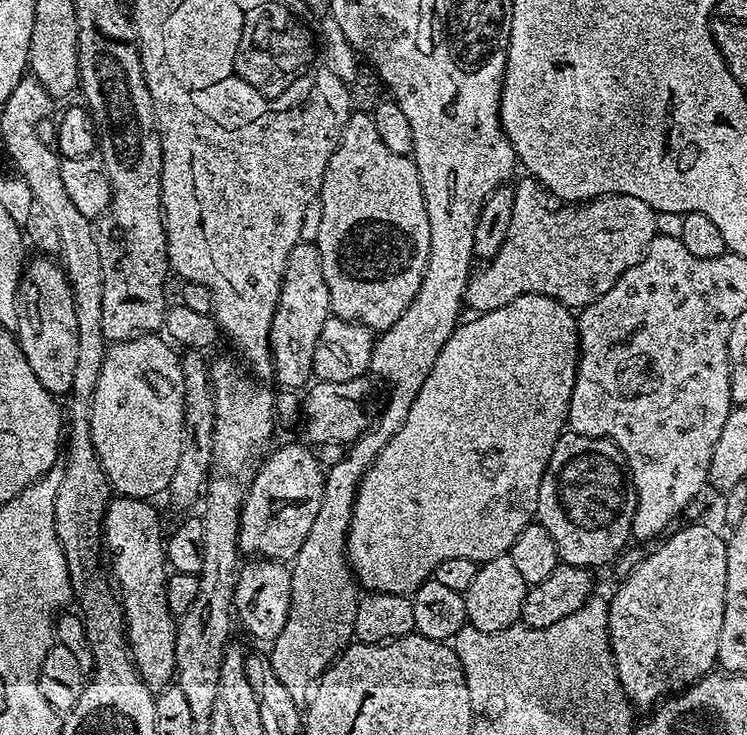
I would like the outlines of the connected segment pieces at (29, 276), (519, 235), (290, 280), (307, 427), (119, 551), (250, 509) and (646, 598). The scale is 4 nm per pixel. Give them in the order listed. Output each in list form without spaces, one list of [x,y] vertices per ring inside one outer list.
[[[55,259],[34,260],[25,267],[24,276],[20,279],[20,309],[14,331],[22,346],[22,354],[26,354],[26,362],[30,362],[30,370],[38,374],[38,382],[60,398],[71,393],[74,382],[74,362],[78,362],[78,314],[74,312],[72,287],[63,267]]]
[[[524,178],[521,184],[515,185],[515,189],[514,218],[510,218],[510,230],[502,250],[495,258],[477,267],[468,279],[463,303],[467,307],[469,304],[476,314],[498,310],[526,294],[554,298],[573,310],[584,308],[602,298],[602,294],[606,294],[606,290],[610,290],[610,286],[614,286],[630,266],[638,266],[648,253],[650,242],[658,235],[655,210],[642,202],[642,198],[630,198],[630,194],[598,196],[587,202],[563,204],[535,178]]]
[[[296,244],[286,258],[271,330],[272,371],[277,385],[303,389],[313,379],[314,346],[318,342],[318,334],[322,334],[322,326],[328,321],[331,306],[330,290],[322,274],[322,258],[315,244]]]
[[[363,375],[350,382],[322,380],[313,383],[307,389],[307,392],[309,391],[308,397],[304,400],[304,432],[308,435],[306,437],[307,443],[312,446],[317,446],[316,444],[347,446],[364,435],[370,427],[368,415],[372,412],[371,382],[373,383],[367,375]]]
[[[117,495],[109,500],[104,515],[102,537],[106,556],[112,559],[110,576],[124,609],[124,630],[128,633],[128,649],[146,686],[161,690],[173,683],[176,674],[174,642],[177,617],[168,605],[169,565],[166,563],[166,531],[160,525],[155,503]]]
[[[307,443],[284,444],[281,448],[275,448],[267,453],[249,483],[248,495],[240,511],[240,551],[248,558],[290,562],[298,550],[302,550],[302,542],[306,542],[306,534],[310,534],[314,518],[318,518],[318,510],[322,510],[326,468],[320,465],[319,458],[312,453],[315,451]]]
[[[688,524],[685,528],[679,528],[677,527],[667,539],[660,542],[665,542],[665,544],[657,543],[655,545],[657,548],[621,582],[620,589],[608,600],[608,641],[612,647],[612,657],[616,663],[618,682],[622,686],[625,696],[637,709],[648,707],[651,709],[653,706],[659,705],[665,694],[676,694],[689,688],[691,684],[695,684],[696,681],[711,673],[718,664],[716,655],[722,634],[722,618],[724,617],[724,603],[726,602],[726,554],[728,553],[728,546],[725,537],[723,535],[720,537],[708,524]]]

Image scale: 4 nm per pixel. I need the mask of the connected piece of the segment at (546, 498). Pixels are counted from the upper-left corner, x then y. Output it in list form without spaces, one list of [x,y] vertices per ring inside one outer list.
[[[561,432],[544,471],[535,515],[550,530],[561,561],[593,570],[610,563],[633,539],[635,513],[636,487],[619,446],[603,436]]]

